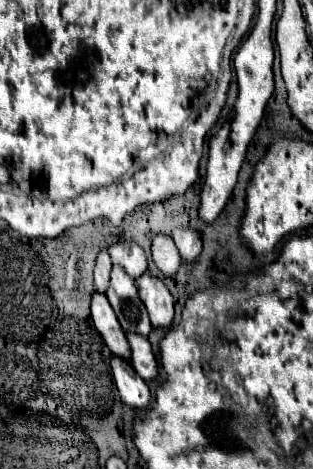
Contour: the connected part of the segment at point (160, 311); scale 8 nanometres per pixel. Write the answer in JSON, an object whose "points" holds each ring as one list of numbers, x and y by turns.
{"points":[[146,270,142,276,134,280,138,294,142,302,148,308,152,326,164,326,168,328,174,320,174,304,172,304,172,294,164,286,164,282]]}

